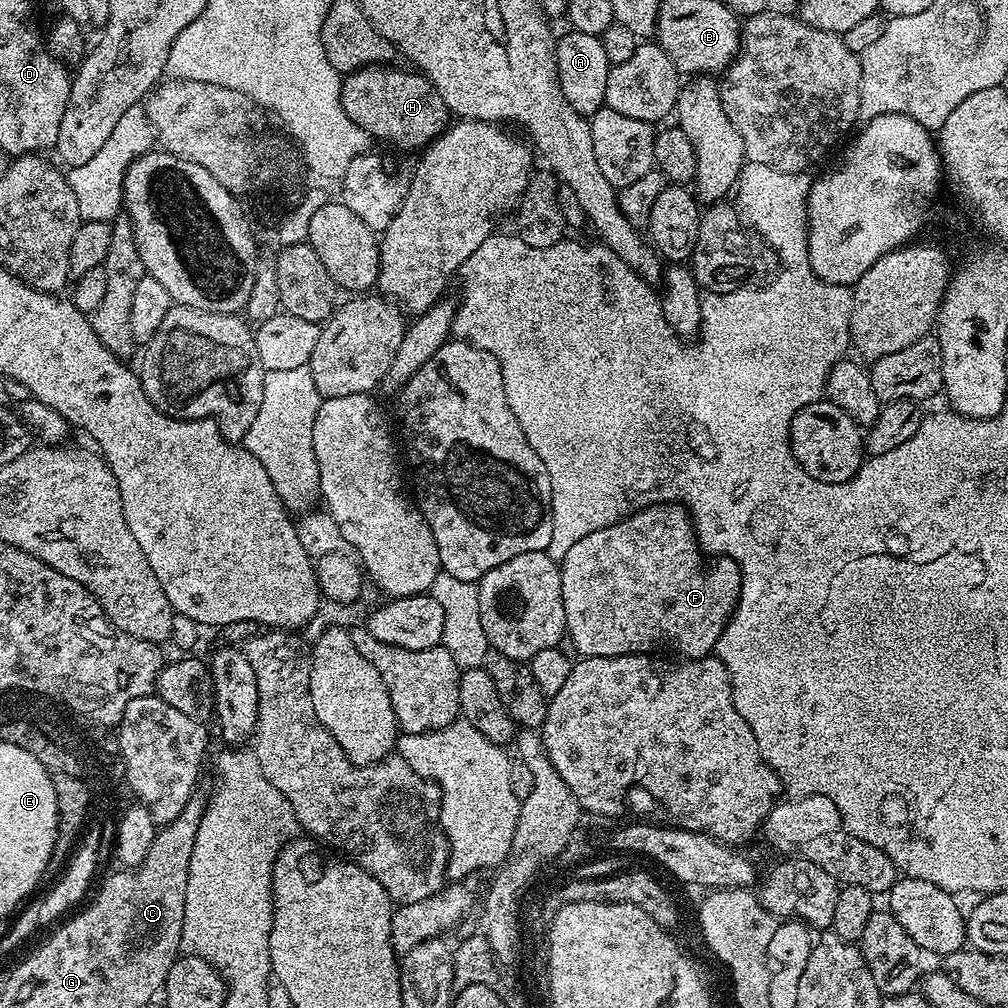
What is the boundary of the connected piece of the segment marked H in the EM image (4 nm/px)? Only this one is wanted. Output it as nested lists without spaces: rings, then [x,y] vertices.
[[[369,66],[347,73],[341,86],[341,103],[350,119],[369,137],[377,136],[404,150],[416,150],[424,143],[425,147],[448,127],[448,107],[424,75],[392,67]]]

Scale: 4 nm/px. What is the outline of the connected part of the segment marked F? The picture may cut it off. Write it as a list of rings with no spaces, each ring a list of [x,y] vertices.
[[[661,502],[651,508],[641,508],[638,512],[615,520],[607,524],[602,530],[594,530],[586,534],[570,550],[566,550],[563,560],[559,561],[560,577],[562,578],[562,606],[566,610],[566,636],[574,647],[585,656],[639,656],[641,654],[671,654],[676,658],[697,660],[702,656],[711,656],[716,651],[716,643],[722,630],[728,625],[732,611],[740,597],[740,567],[728,556],[717,556],[704,568],[705,553],[702,551],[700,541],[696,539],[696,527],[692,524],[687,508],[676,502]]]

